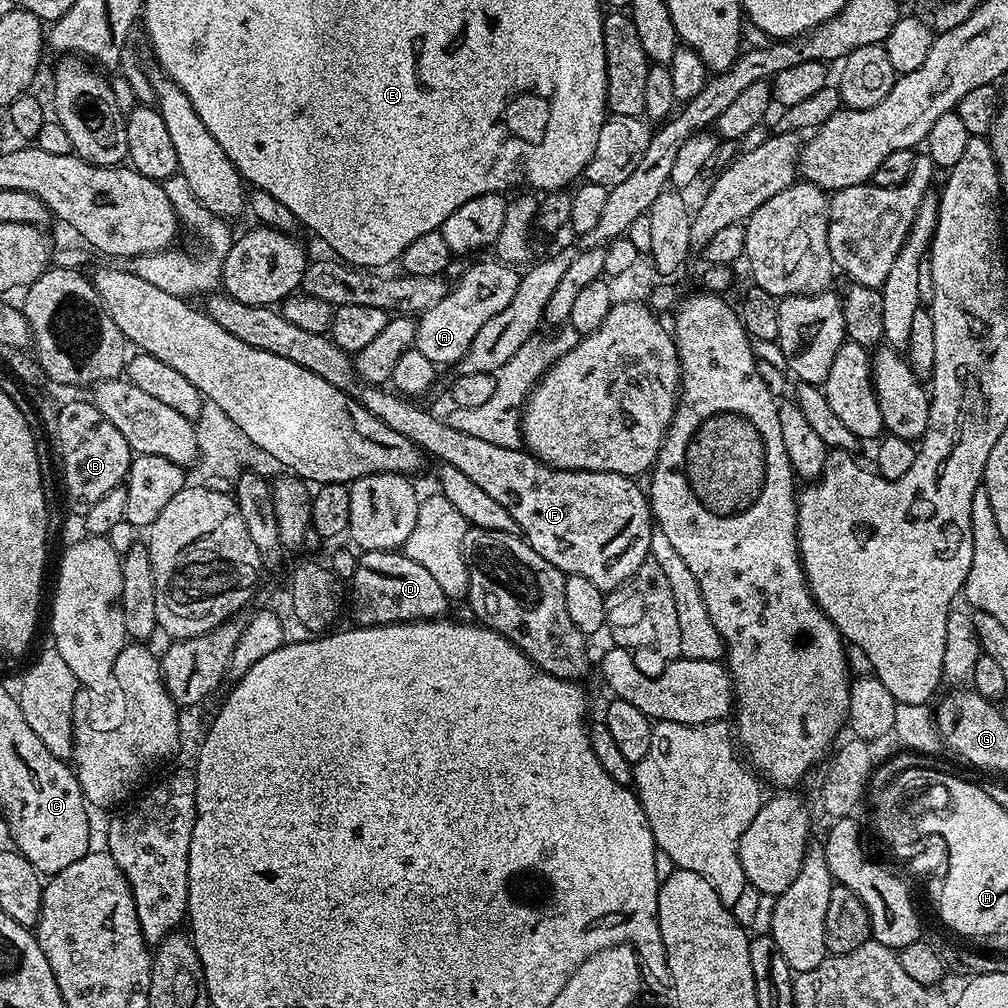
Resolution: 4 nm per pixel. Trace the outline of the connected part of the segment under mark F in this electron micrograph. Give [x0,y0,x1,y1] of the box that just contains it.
[206,291,654,594]

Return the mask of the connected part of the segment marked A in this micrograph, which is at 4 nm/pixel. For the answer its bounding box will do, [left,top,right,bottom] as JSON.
[414,259,520,366]

